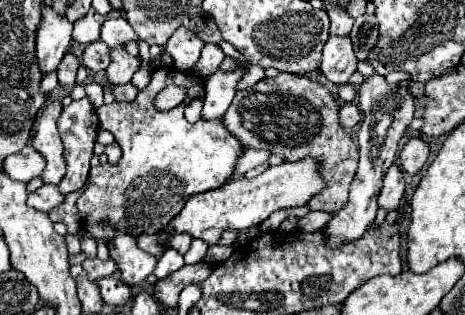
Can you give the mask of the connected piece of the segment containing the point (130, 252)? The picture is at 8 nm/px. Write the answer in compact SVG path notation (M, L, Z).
M115 234L109 242L109 254L117 264L117 272L121 280L129 286L141 284L155 268L155 256L137 248L135 238L131 234Z

